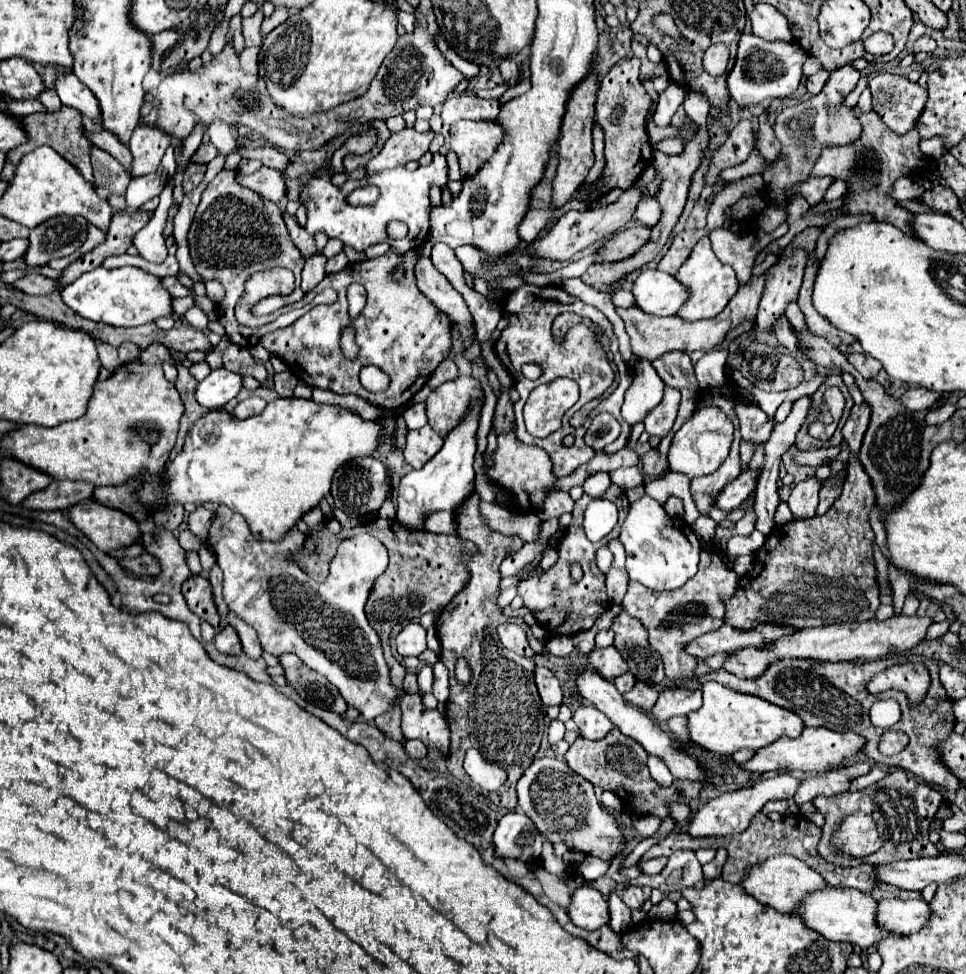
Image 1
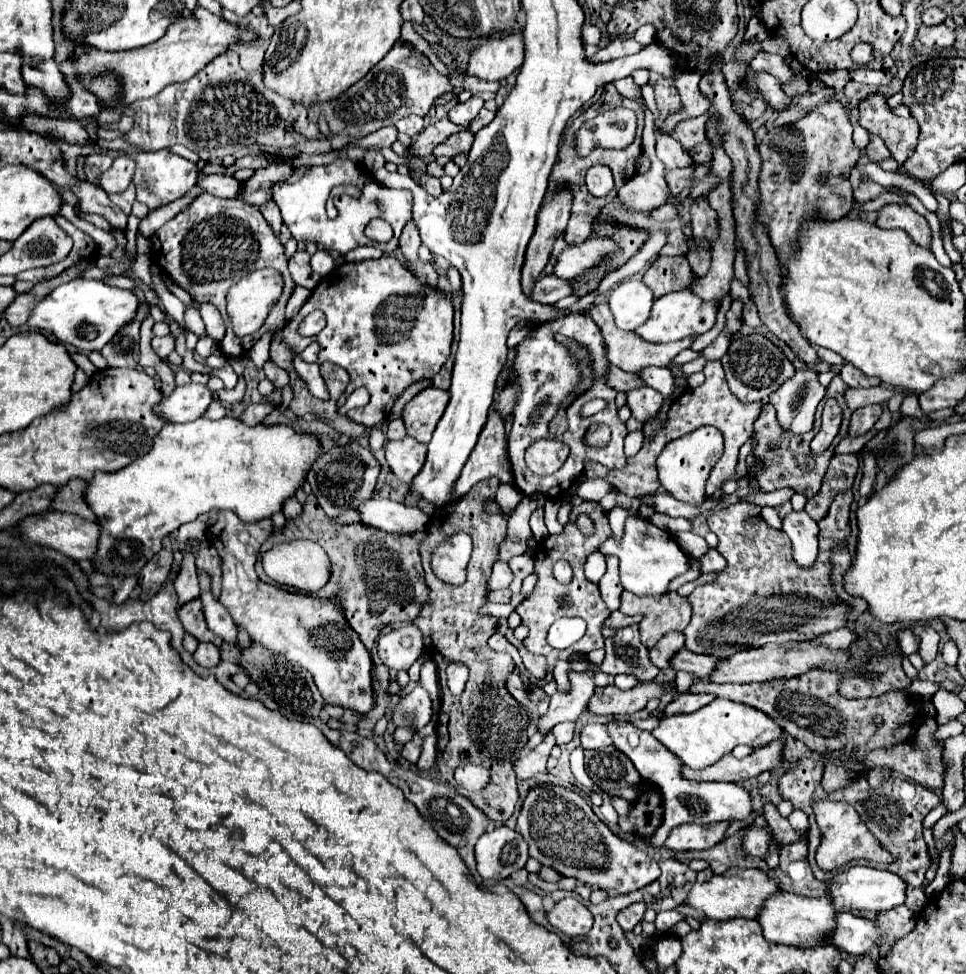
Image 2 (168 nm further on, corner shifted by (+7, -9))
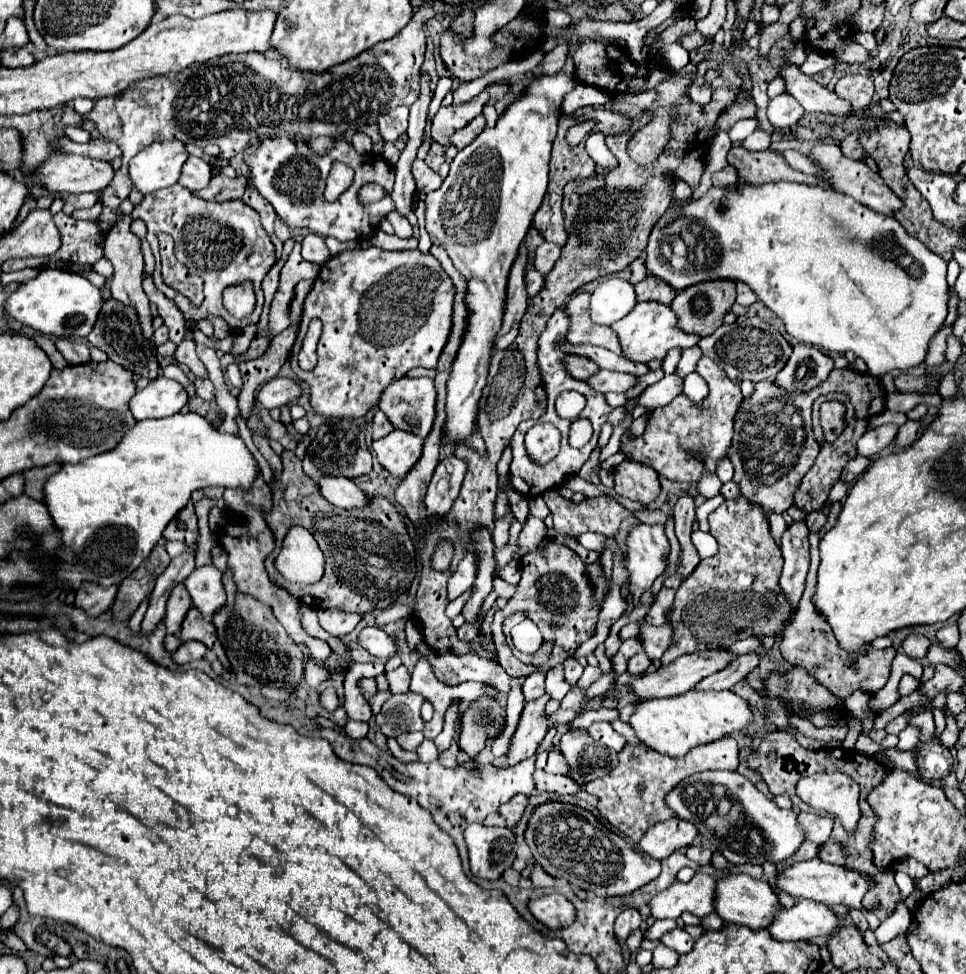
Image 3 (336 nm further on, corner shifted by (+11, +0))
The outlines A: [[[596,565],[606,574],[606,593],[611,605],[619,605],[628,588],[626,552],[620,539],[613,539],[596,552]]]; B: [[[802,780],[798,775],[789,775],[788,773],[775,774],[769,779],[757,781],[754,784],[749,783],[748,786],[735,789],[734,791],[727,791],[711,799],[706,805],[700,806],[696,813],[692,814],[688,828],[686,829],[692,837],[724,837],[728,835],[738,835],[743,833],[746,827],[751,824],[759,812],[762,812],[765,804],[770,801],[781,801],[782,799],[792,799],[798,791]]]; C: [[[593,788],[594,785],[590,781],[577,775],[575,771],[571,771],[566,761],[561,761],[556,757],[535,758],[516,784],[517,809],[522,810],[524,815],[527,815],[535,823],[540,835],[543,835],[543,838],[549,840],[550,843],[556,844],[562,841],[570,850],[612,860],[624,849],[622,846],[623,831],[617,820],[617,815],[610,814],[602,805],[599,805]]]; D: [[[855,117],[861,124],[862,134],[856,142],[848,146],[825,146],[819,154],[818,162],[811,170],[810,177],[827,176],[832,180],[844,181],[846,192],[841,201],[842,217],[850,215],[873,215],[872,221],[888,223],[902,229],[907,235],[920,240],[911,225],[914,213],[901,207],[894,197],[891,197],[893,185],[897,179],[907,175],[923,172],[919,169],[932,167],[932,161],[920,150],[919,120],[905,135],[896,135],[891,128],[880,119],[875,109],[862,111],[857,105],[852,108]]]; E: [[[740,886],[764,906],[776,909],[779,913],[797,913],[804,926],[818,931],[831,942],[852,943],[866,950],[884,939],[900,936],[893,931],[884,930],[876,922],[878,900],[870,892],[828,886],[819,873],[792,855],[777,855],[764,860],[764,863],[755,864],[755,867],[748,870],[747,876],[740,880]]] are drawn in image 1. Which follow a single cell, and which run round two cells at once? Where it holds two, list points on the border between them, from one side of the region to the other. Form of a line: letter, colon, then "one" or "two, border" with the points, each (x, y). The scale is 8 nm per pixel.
A: two, border (607, 546), (613, 557), (607, 573)
B: one
C: one
D: one
E: two, border (828, 886), (824, 886), (809, 894), (796, 909), (797, 912)

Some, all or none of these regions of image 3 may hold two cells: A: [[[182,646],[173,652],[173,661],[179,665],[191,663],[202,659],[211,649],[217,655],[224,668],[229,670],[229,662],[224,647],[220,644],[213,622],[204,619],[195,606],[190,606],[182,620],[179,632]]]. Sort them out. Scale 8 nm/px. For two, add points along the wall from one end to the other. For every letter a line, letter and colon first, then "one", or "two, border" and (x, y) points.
A: two, border (182, 642), (195, 639), (207, 648)

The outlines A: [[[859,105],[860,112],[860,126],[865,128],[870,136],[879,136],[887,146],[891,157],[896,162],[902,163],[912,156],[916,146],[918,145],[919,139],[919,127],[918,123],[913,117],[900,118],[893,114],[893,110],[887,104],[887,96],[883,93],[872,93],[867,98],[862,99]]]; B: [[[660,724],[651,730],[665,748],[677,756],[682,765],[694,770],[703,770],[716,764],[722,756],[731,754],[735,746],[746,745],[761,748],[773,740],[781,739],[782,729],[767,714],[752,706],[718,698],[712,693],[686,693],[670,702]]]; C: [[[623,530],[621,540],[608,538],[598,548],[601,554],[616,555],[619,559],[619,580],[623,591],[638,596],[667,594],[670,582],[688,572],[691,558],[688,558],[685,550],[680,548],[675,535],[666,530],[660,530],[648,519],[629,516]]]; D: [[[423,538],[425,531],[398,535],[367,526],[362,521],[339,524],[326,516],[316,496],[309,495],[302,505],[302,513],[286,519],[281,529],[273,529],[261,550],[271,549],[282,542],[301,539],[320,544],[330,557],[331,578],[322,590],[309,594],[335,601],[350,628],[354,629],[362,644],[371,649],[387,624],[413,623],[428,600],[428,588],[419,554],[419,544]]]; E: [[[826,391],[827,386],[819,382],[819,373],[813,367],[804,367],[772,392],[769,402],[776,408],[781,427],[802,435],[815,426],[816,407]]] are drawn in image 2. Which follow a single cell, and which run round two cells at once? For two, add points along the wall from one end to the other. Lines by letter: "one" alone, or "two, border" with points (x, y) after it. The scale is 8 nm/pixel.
A: one
B: two, border (717, 697), (689, 713), (662, 715)
C: one
D: one
E: one

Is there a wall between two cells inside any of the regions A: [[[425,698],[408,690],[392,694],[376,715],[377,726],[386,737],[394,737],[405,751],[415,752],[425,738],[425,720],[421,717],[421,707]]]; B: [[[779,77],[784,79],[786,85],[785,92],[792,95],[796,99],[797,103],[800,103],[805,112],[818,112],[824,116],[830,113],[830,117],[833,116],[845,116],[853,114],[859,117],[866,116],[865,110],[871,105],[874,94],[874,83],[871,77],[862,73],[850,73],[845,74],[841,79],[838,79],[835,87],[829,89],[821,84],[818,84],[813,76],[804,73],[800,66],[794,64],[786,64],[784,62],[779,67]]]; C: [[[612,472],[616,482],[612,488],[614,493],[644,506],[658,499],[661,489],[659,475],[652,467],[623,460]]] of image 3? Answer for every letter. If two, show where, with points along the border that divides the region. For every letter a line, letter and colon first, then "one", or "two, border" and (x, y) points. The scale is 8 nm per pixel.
A: two, border (422, 731), (406, 731), (394, 737)
B: two, border (833, 89), (850, 105), (850, 112)
C: one

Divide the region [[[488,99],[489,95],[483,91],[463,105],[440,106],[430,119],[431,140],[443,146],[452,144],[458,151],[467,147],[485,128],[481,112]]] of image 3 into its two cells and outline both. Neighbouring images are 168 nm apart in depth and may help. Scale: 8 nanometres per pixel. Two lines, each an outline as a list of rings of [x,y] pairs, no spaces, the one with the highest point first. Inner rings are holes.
[[[483,91],[463,105],[440,106],[437,113],[430,119],[431,140],[437,141],[443,146],[449,146],[450,138],[455,131],[465,127],[472,119],[481,115],[484,106],[489,102],[488,99],[489,95]]]
[[[482,114],[476,116],[468,125],[455,131],[455,134],[450,138],[449,144],[454,145],[458,151],[464,149],[464,147],[467,147],[484,130],[485,125],[484,116]]]

